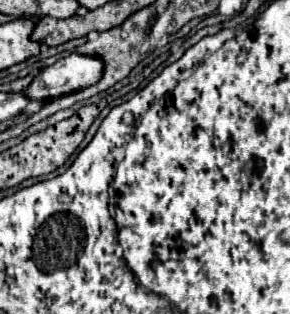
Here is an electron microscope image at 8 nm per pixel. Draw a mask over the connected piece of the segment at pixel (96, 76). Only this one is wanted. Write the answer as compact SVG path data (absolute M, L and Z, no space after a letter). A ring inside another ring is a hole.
M69 54L55 64L43 68L43 72L31 82L25 94L31 100L59 98L75 90L87 88L101 80L105 64L95 54Z

